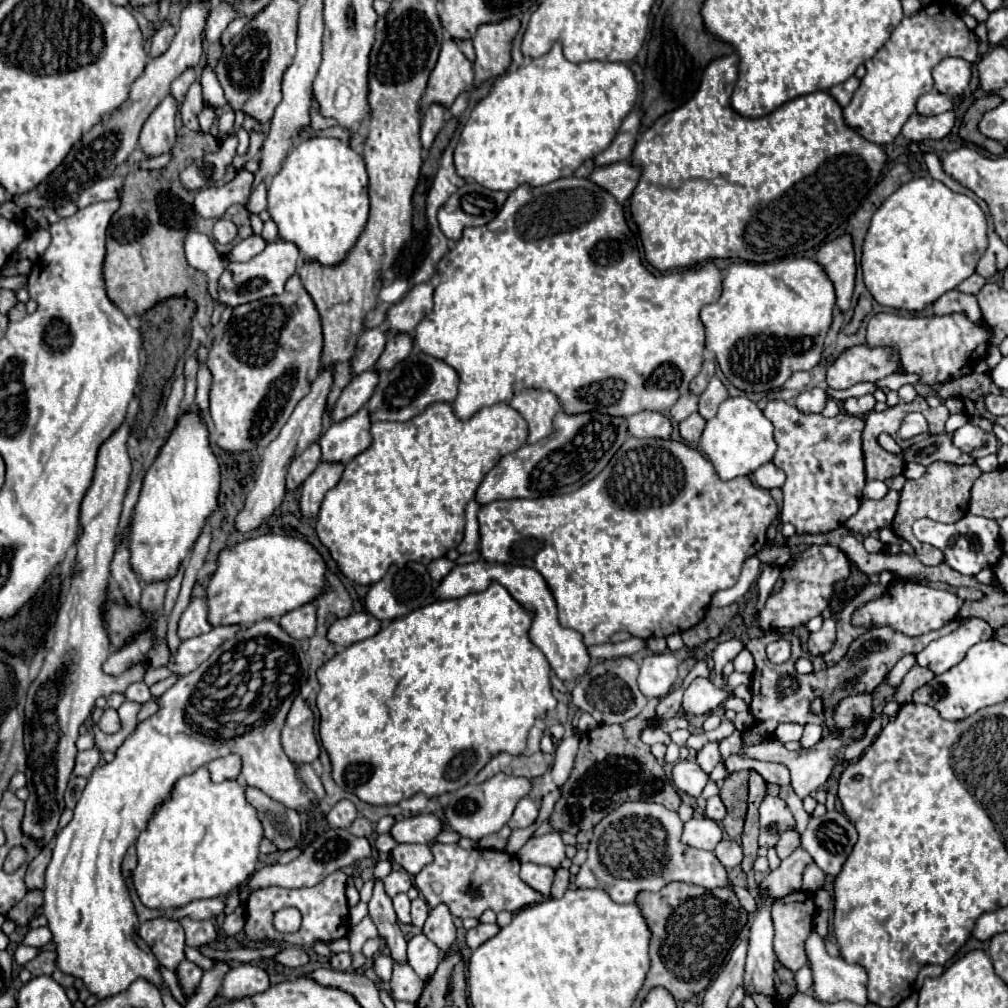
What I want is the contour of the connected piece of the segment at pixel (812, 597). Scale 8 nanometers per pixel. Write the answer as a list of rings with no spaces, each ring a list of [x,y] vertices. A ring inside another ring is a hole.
[[[831,545],[823,547],[811,547],[799,555],[799,561],[791,569],[783,569],[781,577],[785,581],[783,589],[769,597],[767,607],[757,613],[757,621],[761,631],[769,629],[795,629],[799,625],[805,625],[809,619],[823,613],[825,603],[829,603],[829,597],[833,597],[833,585],[838,581],[849,577],[849,561],[847,557]]]

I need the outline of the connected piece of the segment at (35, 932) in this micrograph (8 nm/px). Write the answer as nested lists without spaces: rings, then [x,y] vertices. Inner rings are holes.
[[[49,927],[31,929],[31,931],[25,935],[25,939],[23,939],[25,945],[33,945],[33,947],[43,947],[43,945],[49,943],[49,941],[51,941],[51,931],[49,931]]]

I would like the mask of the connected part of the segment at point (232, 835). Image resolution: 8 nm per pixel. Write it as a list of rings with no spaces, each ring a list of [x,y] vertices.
[[[199,767],[193,775],[181,777],[175,785],[173,797],[165,801],[147,829],[137,839],[139,863],[133,871],[133,883],[141,903],[149,909],[177,909],[191,901],[225,897],[231,889],[241,887],[253,873],[259,857],[259,843],[263,839],[263,825],[257,819],[257,811],[245,799],[245,785],[229,779],[213,783],[207,767]]]

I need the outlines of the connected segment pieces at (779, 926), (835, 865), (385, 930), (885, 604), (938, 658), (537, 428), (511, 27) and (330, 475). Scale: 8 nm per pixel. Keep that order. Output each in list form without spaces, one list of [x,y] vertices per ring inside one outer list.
[[[805,891],[773,901],[771,917],[775,925],[775,953],[791,971],[799,971],[807,963],[805,941],[813,929],[815,913],[817,907],[813,895]]]
[[[829,811],[819,819],[811,819],[801,837],[801,847],[813,857],[825,875],[839,875],[845,859],[857,843],[853,823],[837,811]]]
[[[377,881],[373,889],[373,897],[369,901],[369,917],[375,923],[379,935],[387,941],[387,947],[391,949],[391,957],[395,961],[405,961],[407,941],[399,929],[399,921],[393,911],[391,897],[385,893],[381,881]]]
[[[901,581],[901,585],[889,585],[887,593],[883,597],[879,597],[877,601],[867,603],[863,609],[859,609],[859,625],[889,625],[897,631],[903,631],[909,637],[917,637],[923,635],[927,631],[933,629],[941,629],[945,623],[953,621],[959,615],[963,601],[943,589],[933,589],[929,585],[919,585],[919,583],[905,583]]]
[[[971,619],[957,631],[931,641],[921,653],[917,653],[917,663],[931,669],[935,675],[941,675],[957,665],[975,643],[987,641],[991,637],[993,629],[983,619]]]
[[[523,389],[513,395],[511,407],[517,409],[529,423],[527,443],[537,443],[553,431],[553,417],[561,409],[559,399],[551,391]]]
[[[509,17],[509,21],[501,21],[497,25],[481,25],[477,37],[473,37],[475,47],[475,81],[473,85],[479,87],[485,81],[499,77],[509,69],[513,63],[511,47],[513,39],[519,33],[519,19]]]
[[[321,461],[319,467],[307,477],[307,481],[303,483],[303,495],[301,495],[301,513],[305,517],[315,517],[319,513],[325,493],[339,483],[343,469],[345,469],[345,463],[341,461],[333,461],[333,463]]]

